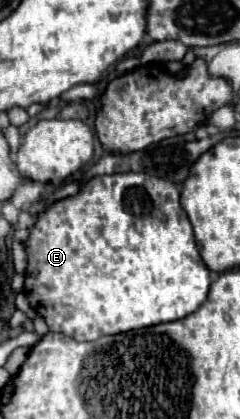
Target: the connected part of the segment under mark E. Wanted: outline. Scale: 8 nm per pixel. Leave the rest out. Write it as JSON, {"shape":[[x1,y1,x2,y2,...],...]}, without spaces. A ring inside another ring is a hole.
{"shape":[[144,172,96,176,96,178,88,180,76,196,54,202,46,210,46,214,38,218,36,226,30,230,30,236,26,242,26,252,28,252,28,268,26,268,24,292,28,296,30,306,46,320,46,324,50,326,52,332,62,332,74,340,96,340,96,338,108,336,108,334,120,334,120,332,128,332,128,330,156,326,160,322,180,320,200,308,200,304,206,300,208,288,210,288,210,272,200,258,190,220,180,206,180,190,176,188,174,182,156,178,156,176,150,176]]}

